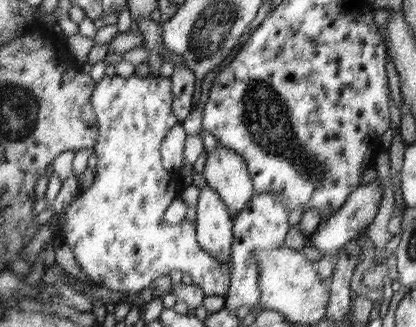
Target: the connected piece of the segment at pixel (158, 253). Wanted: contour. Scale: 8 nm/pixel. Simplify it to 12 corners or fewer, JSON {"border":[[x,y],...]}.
{"border":[[105,74],[96,179],[57,240],[96,291],[187,273],[205,295],[230,262],[167,225],[161,143],[172,79]]}

